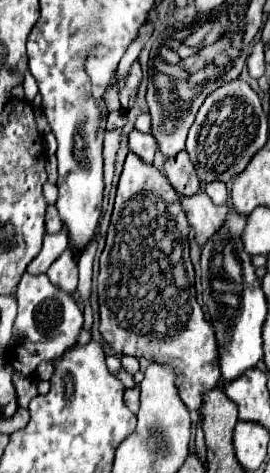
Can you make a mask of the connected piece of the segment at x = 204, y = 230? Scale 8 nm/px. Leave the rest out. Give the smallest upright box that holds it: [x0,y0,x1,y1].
[181,191,229,247]

